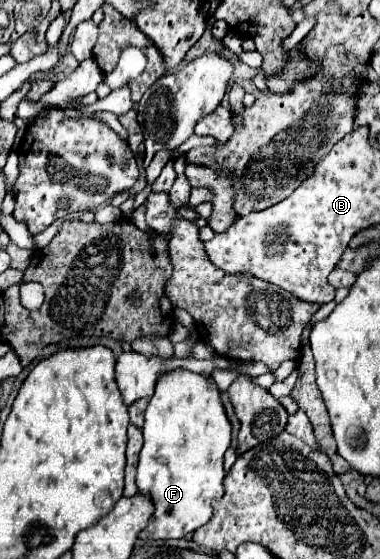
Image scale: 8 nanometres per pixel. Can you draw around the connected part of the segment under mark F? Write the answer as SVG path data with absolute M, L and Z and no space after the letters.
M173 370L163 376L145 410L143 448L139 452L137 488L149 496L155 512L145 528L151 540L183 538L213 516L213 502L223 496L223 454L231 444L231 424L211 376Z

